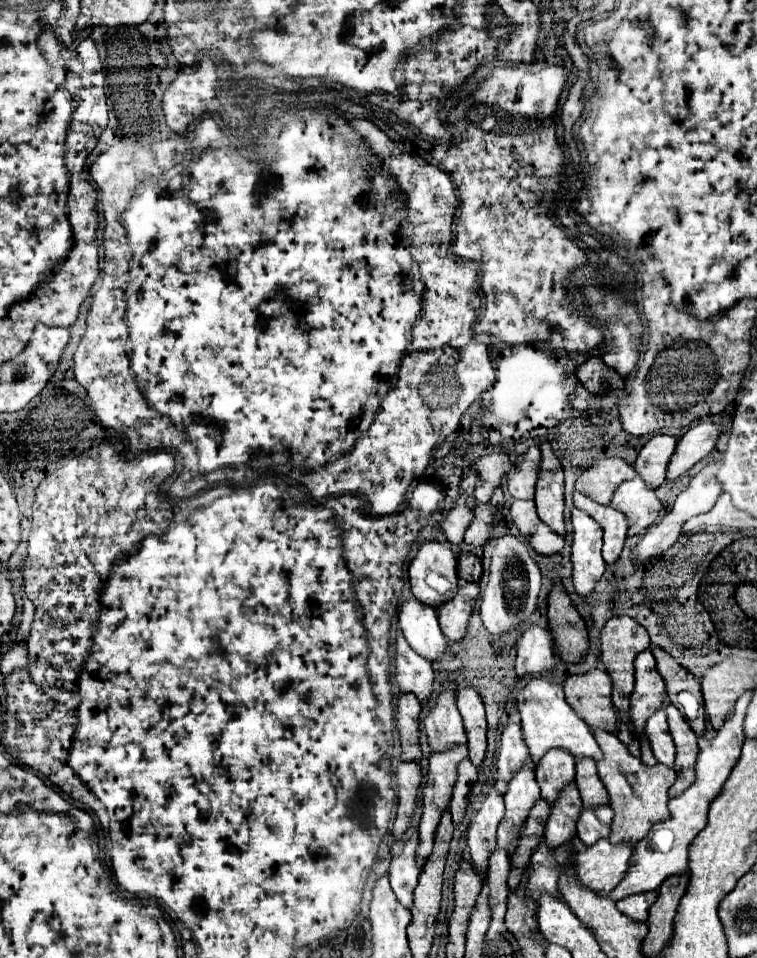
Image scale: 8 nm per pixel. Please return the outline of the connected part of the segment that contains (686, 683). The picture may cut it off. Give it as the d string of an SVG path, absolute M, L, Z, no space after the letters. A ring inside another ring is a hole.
M650 646L650 652L654 654L656 658L656 668L658 672L664 676L664 684L666 684L666 692L670 696L670 702L674 706L678 706L678 694L682 690L686 692L692 692L694 696L702 698L702 692L700 692L700 682L686 670L682 668L666 650L658 648L658 646Z

